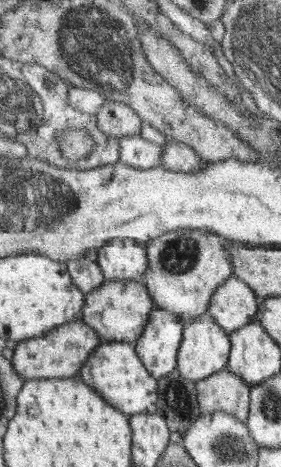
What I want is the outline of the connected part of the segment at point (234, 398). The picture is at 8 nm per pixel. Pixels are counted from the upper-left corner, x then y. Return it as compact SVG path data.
M224 368L196 383L203 413L228 412L247 423L251 413L251 387L242 376Z

